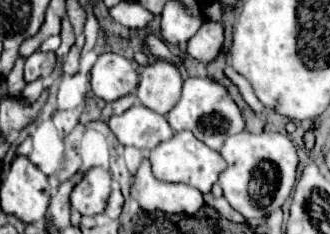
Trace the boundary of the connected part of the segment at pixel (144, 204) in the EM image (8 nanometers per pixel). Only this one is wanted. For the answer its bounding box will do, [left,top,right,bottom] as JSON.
[131,158,203,216]

